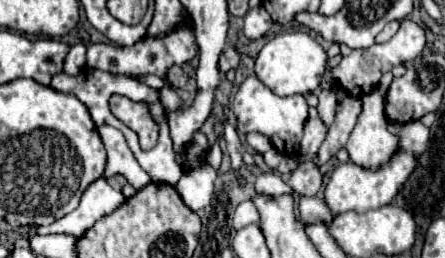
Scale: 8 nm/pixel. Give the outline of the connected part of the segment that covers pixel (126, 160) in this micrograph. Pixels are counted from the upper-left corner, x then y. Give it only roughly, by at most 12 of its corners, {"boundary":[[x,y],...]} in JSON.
{"boundary":[[103,126],[103,174],[123,174],[141,190],[153,178],[135,160],[121,130]]}

